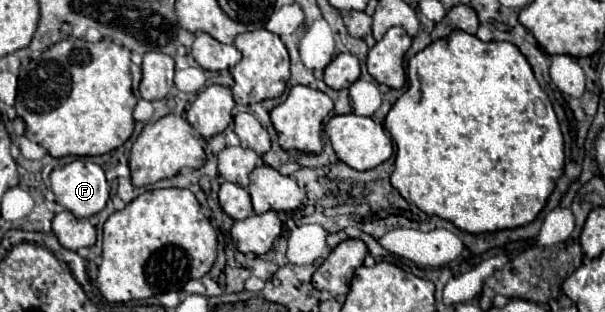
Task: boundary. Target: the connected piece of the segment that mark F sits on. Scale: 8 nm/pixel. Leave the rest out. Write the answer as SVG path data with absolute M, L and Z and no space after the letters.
M74 160L66 166L54 168L50 184L56 202L80 218L98 214L110 198L105 172L94 162Z

